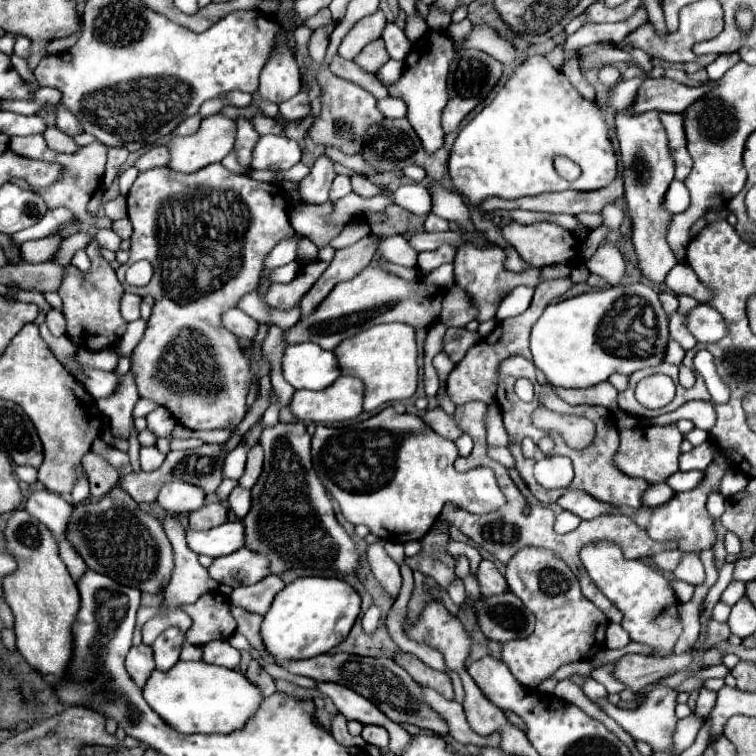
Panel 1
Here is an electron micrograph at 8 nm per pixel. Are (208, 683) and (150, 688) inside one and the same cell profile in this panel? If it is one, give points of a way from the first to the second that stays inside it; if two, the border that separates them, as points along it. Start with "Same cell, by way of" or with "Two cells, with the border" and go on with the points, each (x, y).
Same cell, by way of (180, 688)

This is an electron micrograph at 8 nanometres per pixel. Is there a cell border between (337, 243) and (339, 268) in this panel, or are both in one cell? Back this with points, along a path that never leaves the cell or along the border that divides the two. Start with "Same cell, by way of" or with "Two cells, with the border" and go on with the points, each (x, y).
Two cells, with the border (336, 250), (356, 244), (362, 238), (367, 238), (372, 232)

